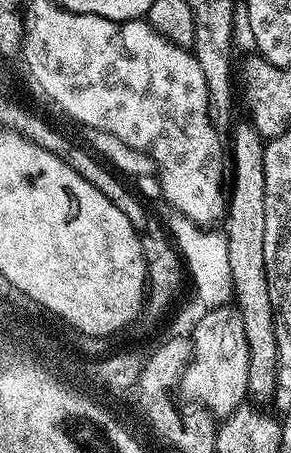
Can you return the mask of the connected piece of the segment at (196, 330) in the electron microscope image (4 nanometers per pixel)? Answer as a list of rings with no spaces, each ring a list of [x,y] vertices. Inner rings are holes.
[[[232,306],[214,307],[202,313],[189,333],[191,356],[183,369],[179,393],[188,402],[224,419],[242,406],[248,396],[248,342],[239,312]]]

